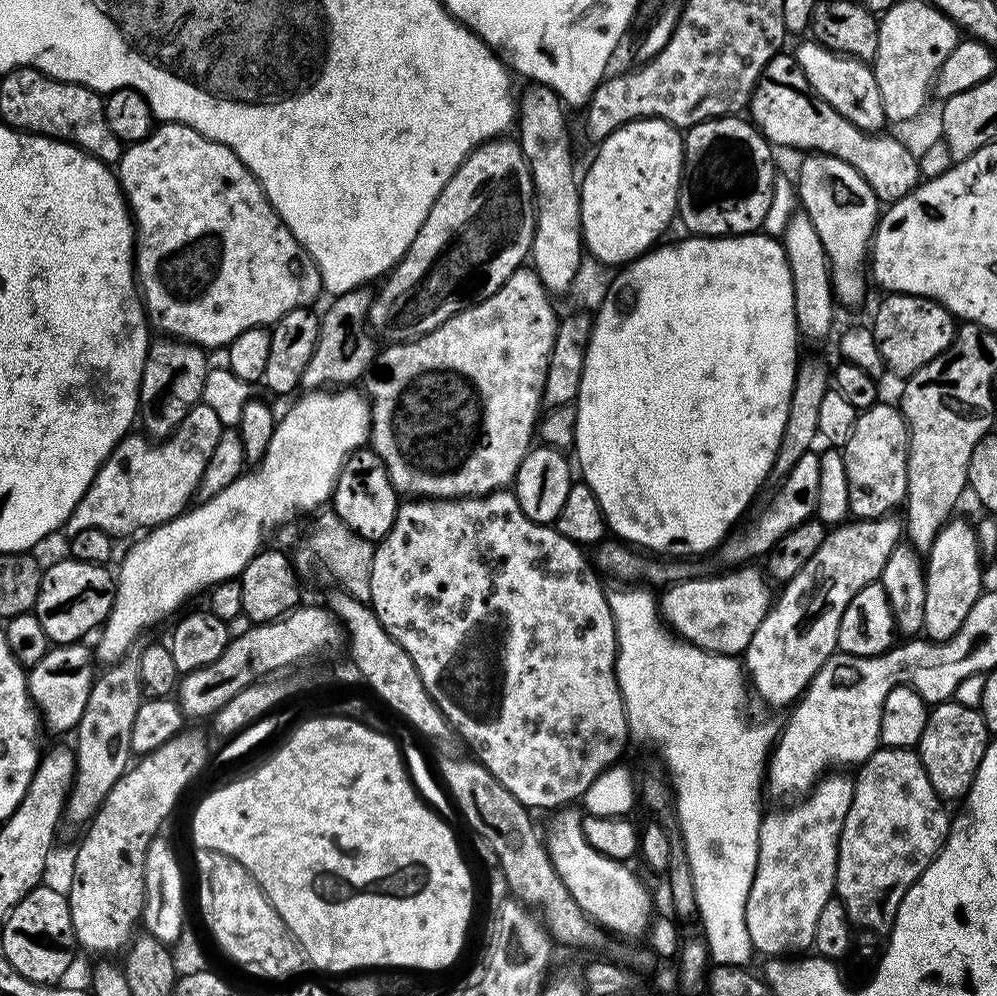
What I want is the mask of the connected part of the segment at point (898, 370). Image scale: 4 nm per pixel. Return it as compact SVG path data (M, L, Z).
M904 292L888 294L876 308L876 317L870 321L878 354L884 359L889 373L907 378L913 376L926 362L938 358L956 341L958 321L950 310L942 307L937 300L925 296L908 296Z

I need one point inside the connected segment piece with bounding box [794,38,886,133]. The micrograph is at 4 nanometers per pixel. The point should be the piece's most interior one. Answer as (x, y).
(849, 85)

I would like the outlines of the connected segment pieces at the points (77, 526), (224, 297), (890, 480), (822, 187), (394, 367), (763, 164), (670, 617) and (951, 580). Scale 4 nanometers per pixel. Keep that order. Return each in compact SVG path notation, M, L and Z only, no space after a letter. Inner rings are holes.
M136 435L124 437L104 461L95 479L92 480L92 487L88 488L86 494L79 500L78 506L71 512L65 524L64 532L67 537L76 536L88 528L96 528L102 529L113 539L127 539L137 528L148 530L165 524L187 509L185 504L178 504L176 500L178 496L174 496L180 484L176 482L176 472L172 480L166 478L162 474L164 470L158 470L160 460L156 460L152 444L148 443L143 435L140 435L141 437Z
M164 122L153 127L151 134L145 140L129 143L125 147L118 165L118 179L136 226L134 267L138 291L144 301L144 311L148 323L155 331L156 328L160 331L157 333L168 338L182 340L186 344L197 344L198 347L205 350L220 347L223 349L231 344L234 338L238 338L238 334L242 334L246 330L271 326L286 314L290 314L290 310L315 305L316 295L321 295L322 292L320 267L314 263L307 250L292 237L292 232L284 225L284 220L277 214L276 208L268 200L263 186L256 181L252 171L225 144L214 142L210 138L198 134L198 130L194 130L185 124Z
M877 402L863 409L854 422L854 430L842 449L848 483L848 510L855 519L877 520L905 503L908 494L908 424L895 403Z
M809 153L801 160L796 194L828 254L833 295L843 307L856 306L866 294L862 270L865 271L872 235L880 217L880 201L869 183L842 159Z
M524 266L517 271L515 276L506 278L504 285L500 287L490 298L486 298L480 304L473 304L471 308L462 310L458 315L452 316L446 322L442 322L442 326L438 326L432 332L427 332L425 336L419 336L417 340L406 340L403 342L392 342L387 345L388 348L379 353L374 361L374 367L369 371L366 377L366 385L368 384L368 390L366 389L367 399L370 401L371 415L370 415L370 448L371 451L377 452L380 455L380 461L386 466L388 476L392 479L392 485L396 487L397 493L403 494L408 498L431 498L433 500L455 500L457 498L463 498L465 496L486 496L490 492L497 490L504 490L509 487L516 479L516 471L522 461L524 461L524 455L533 447L534 433L538 428L538 415L536 411L542 408L542 401L544 399L544 383L548 377L548 359L552 356L552 347L554 346L554 338L556 337L556 325L558 323L558 315L552 309L553 297L549 291L544 288L543 282L541 282L538 273L531 267Z
M739 115L718 116L714 120L704 120L701 124L695 124L692 128L687 129L683 133L684 142L684 175L680 177L680 199L678 201L678 220L681 220L689 229L687 230L694 236L706 236L709 238L719 238L722 236L747 236L755 233L757 230L763 229L764 219L766 218L766 210L770 210L770 202L772 195L776 189L778 173L772 165L773 145L764 139L763 135L747 119L741 118Z
M752 566L724 570L721 576L697 575L691 580L667 585L663 589L664 597L661 595L658 600L663 623L679 639L707 652L721 656L743 653L774 603L774 592L772 596L765 573L748 567Z
M949 519L944 527L931 537L932 549L926 552L926 606L924 607L923 635L933 642L949 640L966 622L970 606L980 597L980 543L976 540L976 529L964 520Z

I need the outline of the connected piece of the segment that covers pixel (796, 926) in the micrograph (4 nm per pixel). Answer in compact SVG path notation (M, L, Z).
M825 774L816 781L807 796L797 799L793 808L785 812L772 812L760 822L758 866L750 894L746 898L746 930L750 930L750 942L764 958L788 958L803 953L814 945L814 930L818 926L818 914L822 906L833 899L836 890L838 866L838 842L850 802L854 798L854 780L849 776Z

